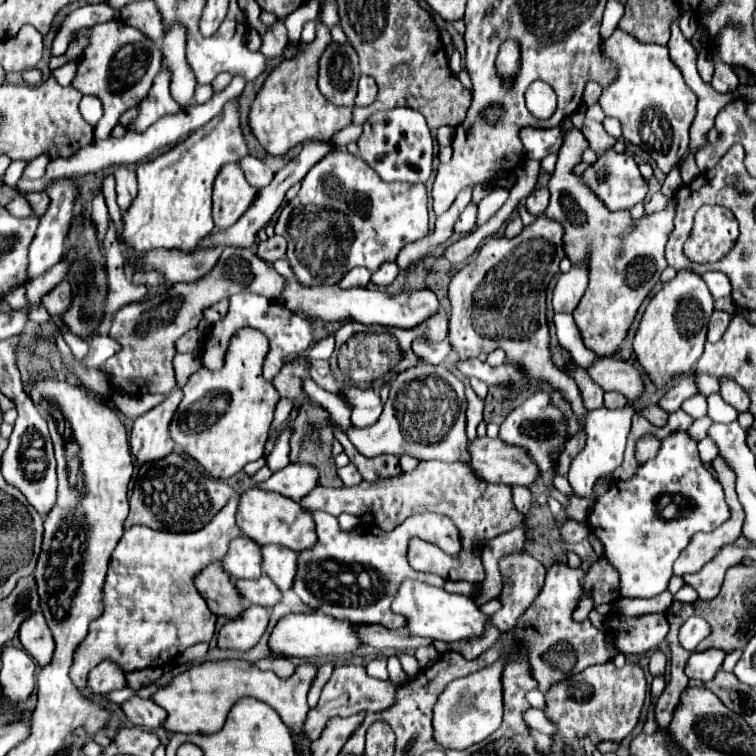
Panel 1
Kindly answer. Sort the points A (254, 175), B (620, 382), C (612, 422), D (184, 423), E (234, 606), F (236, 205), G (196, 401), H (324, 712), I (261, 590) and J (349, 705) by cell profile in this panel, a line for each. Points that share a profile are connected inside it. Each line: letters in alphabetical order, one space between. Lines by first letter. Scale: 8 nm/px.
A
B
C
D G
E
F
H J
I

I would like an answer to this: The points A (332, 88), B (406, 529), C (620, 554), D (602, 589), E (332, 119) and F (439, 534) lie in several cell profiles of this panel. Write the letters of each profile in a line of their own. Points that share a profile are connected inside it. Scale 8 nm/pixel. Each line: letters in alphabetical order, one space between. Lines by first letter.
A
B F
C
D
E

